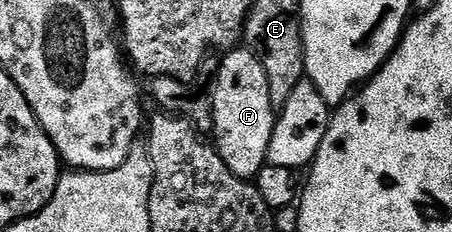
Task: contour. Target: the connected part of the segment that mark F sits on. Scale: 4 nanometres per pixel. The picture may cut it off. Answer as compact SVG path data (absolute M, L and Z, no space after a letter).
M234 48L224 55L217 79L211 85L213 96L212 141L217 155L235 176L256 179L269 161L269 145L275 121L271 104L271 88L267 88L267 72L252 49Z

